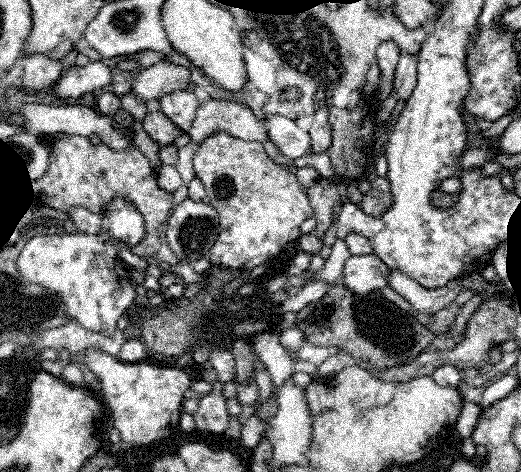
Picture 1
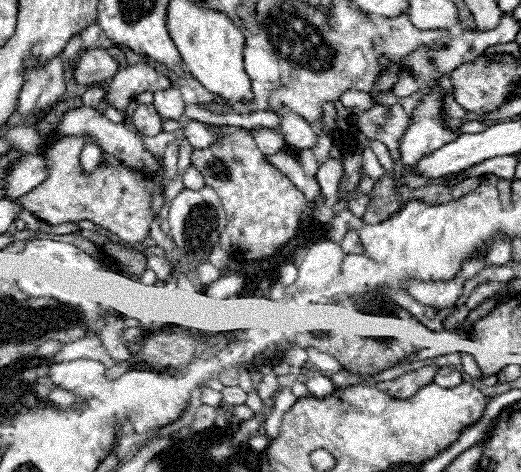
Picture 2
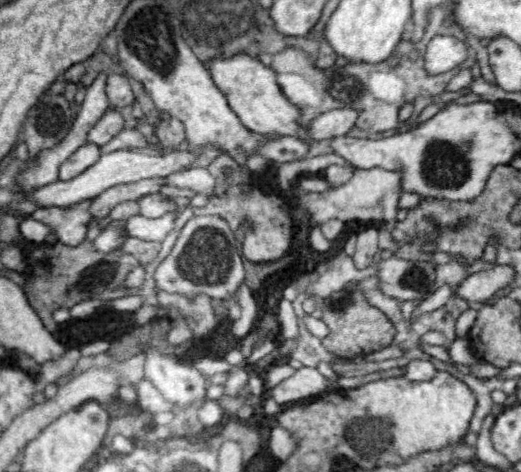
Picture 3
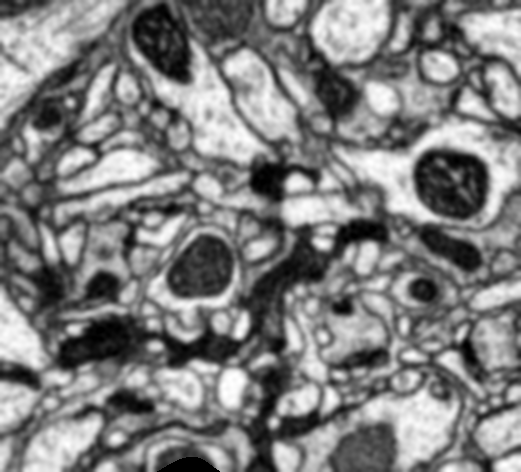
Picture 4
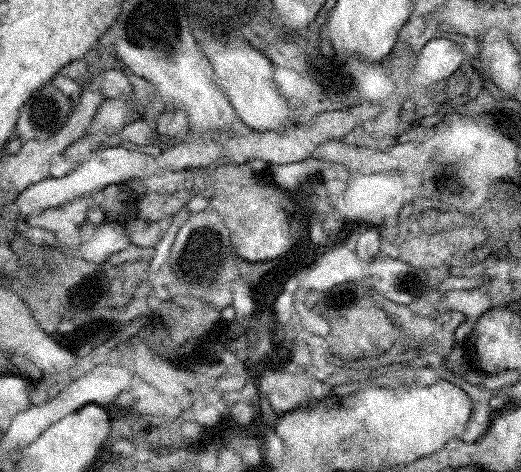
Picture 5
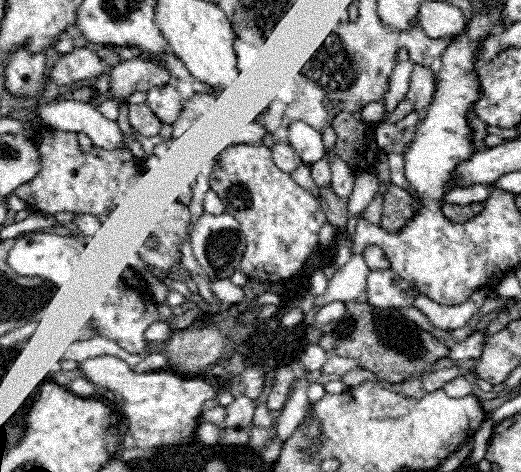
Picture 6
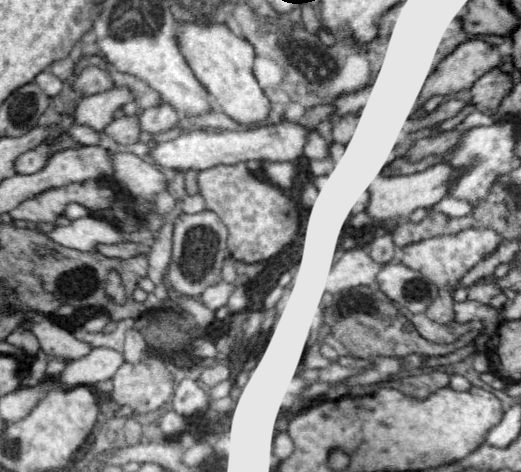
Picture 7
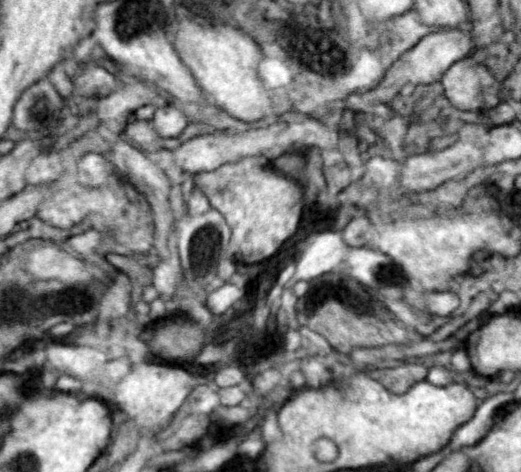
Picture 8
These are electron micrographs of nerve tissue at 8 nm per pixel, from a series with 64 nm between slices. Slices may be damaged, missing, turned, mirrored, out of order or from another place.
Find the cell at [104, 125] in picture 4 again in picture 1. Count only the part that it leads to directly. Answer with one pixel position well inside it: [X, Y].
[163, 78]

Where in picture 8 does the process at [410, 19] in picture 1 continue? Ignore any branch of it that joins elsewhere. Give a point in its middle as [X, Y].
[436, 6]

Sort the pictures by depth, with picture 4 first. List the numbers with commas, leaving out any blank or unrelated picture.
4, 3, 5, 7, 8, 2, 6, 1

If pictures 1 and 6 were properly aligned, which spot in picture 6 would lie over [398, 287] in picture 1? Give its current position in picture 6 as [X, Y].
[417, 304]

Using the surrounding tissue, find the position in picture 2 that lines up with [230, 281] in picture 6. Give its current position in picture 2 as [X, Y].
[204, 257]

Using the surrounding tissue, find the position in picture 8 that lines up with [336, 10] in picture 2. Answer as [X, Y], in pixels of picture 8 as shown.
[346, 12]

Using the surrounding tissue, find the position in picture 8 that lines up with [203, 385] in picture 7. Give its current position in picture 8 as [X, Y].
[218, 389]

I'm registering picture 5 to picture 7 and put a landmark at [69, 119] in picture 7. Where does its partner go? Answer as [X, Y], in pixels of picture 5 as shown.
[91, 121]

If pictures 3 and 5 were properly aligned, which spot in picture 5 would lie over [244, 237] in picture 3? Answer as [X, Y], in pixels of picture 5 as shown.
[241, 238]

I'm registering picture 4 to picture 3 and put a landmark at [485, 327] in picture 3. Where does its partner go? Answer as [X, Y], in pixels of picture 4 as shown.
[482, 336]

